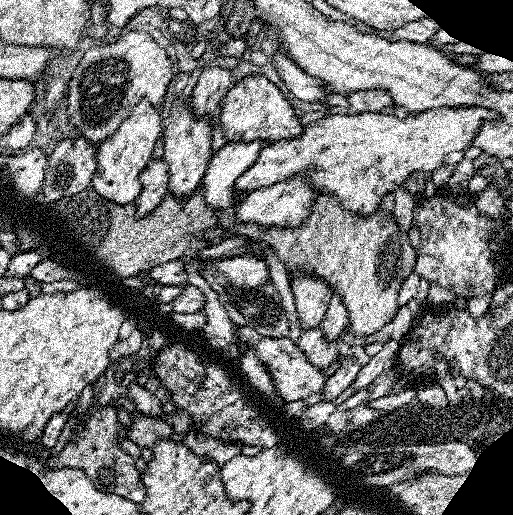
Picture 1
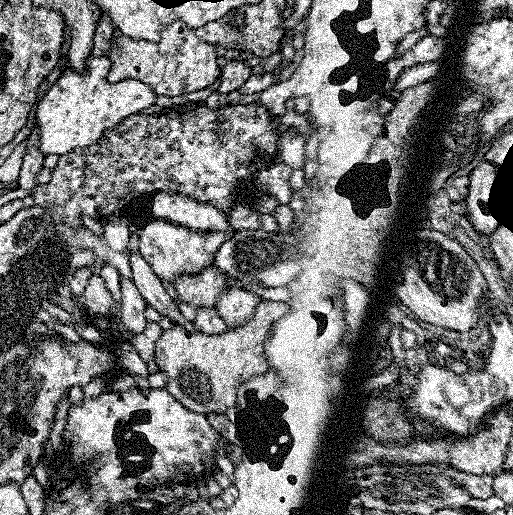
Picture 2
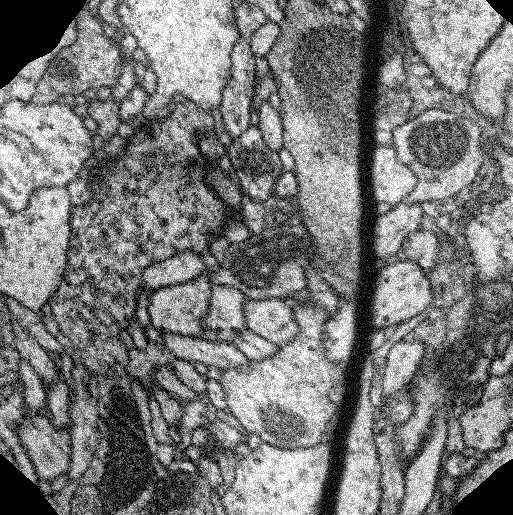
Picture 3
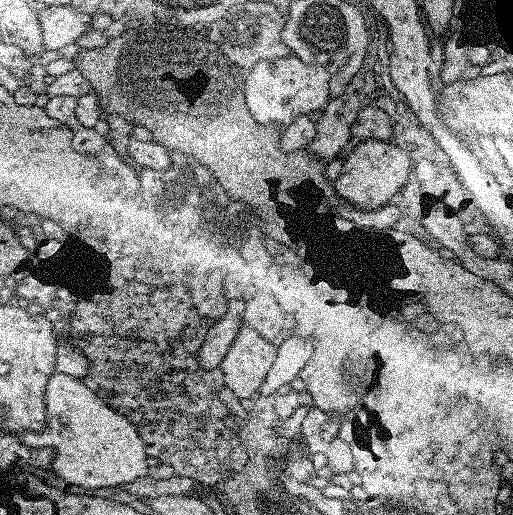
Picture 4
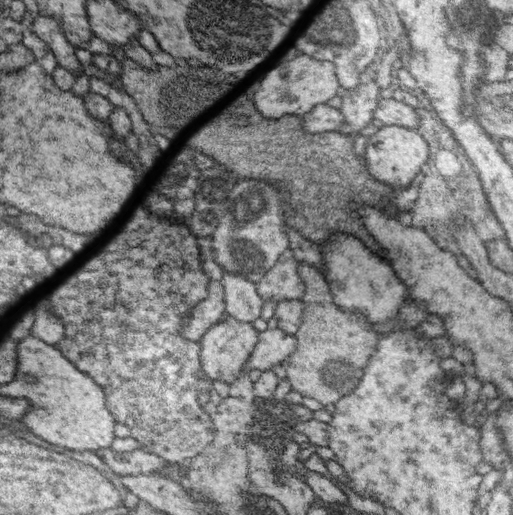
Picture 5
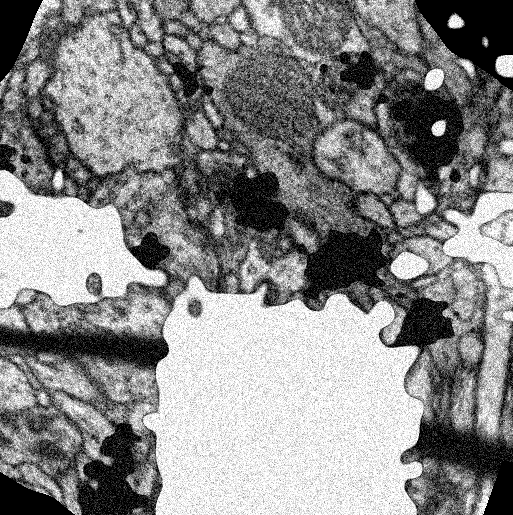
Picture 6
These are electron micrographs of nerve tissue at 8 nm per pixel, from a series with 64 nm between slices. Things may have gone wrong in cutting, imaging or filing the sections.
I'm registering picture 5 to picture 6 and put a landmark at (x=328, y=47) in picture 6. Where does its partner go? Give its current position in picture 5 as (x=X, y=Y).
(x=258, y=52)

